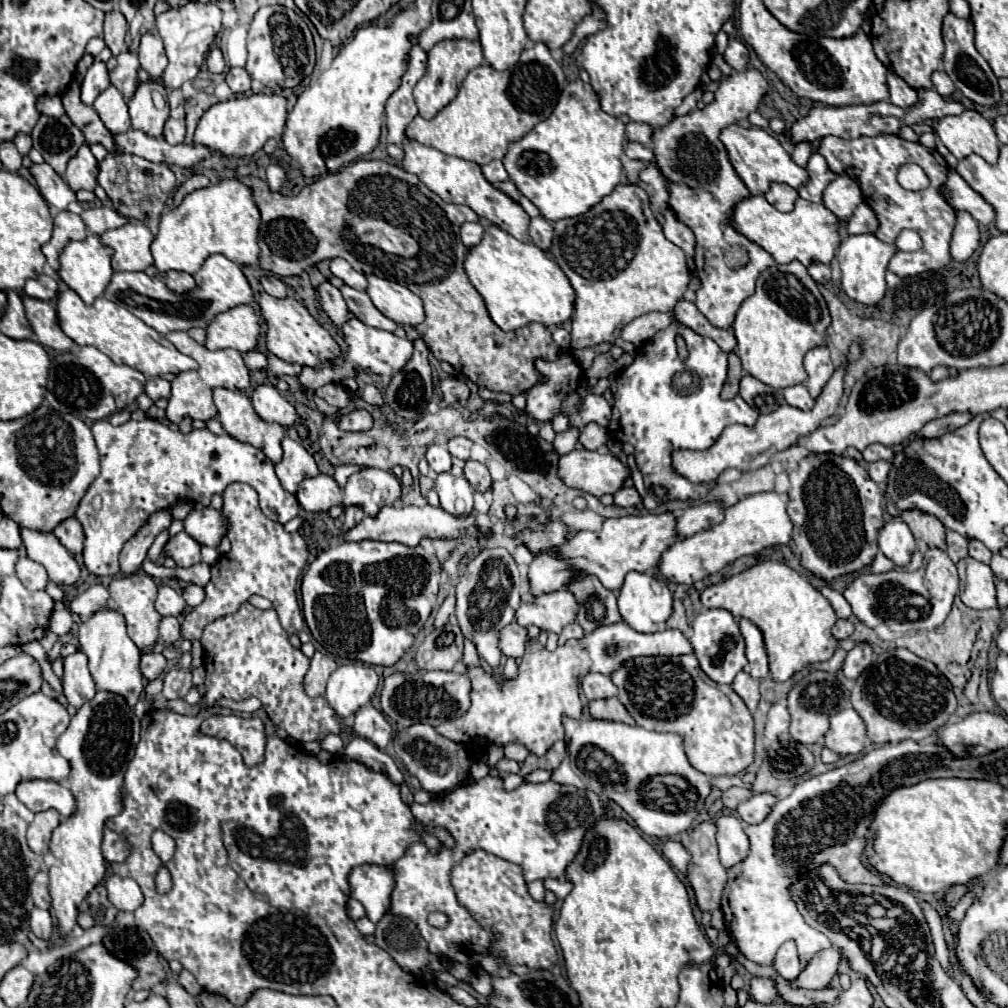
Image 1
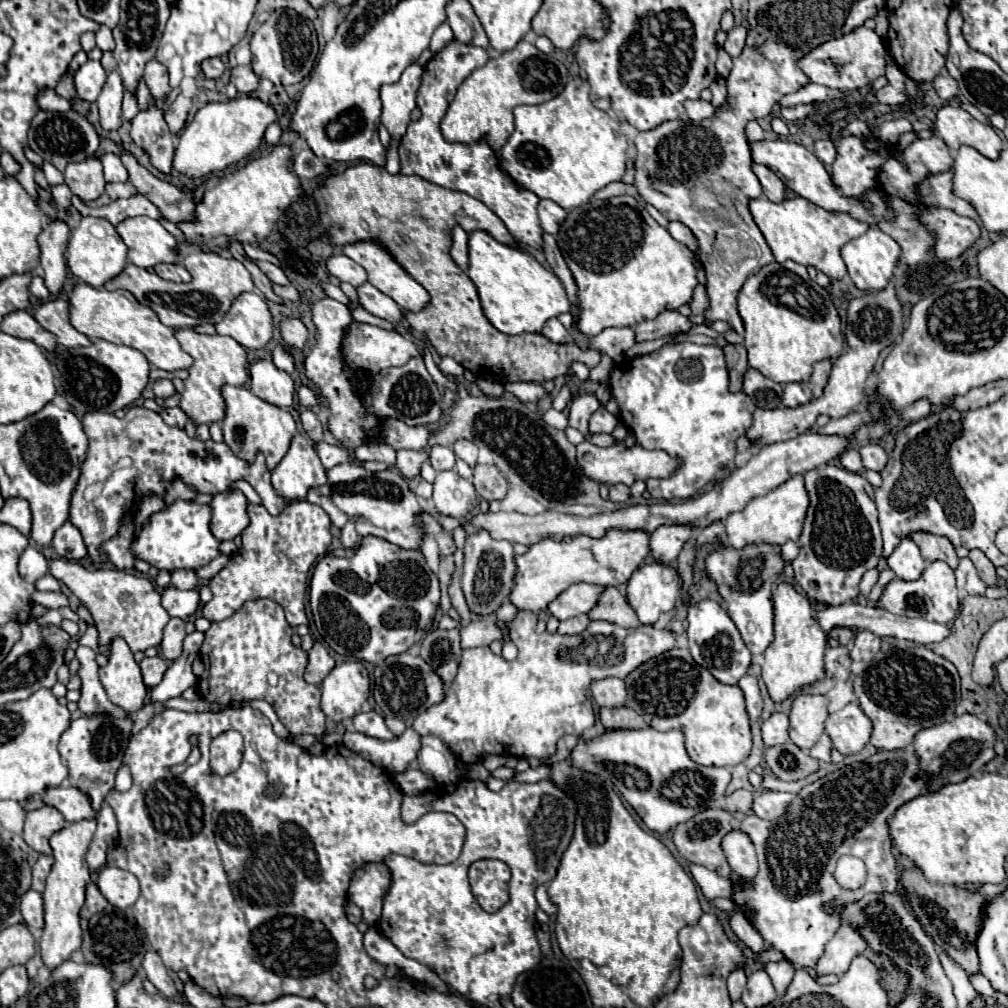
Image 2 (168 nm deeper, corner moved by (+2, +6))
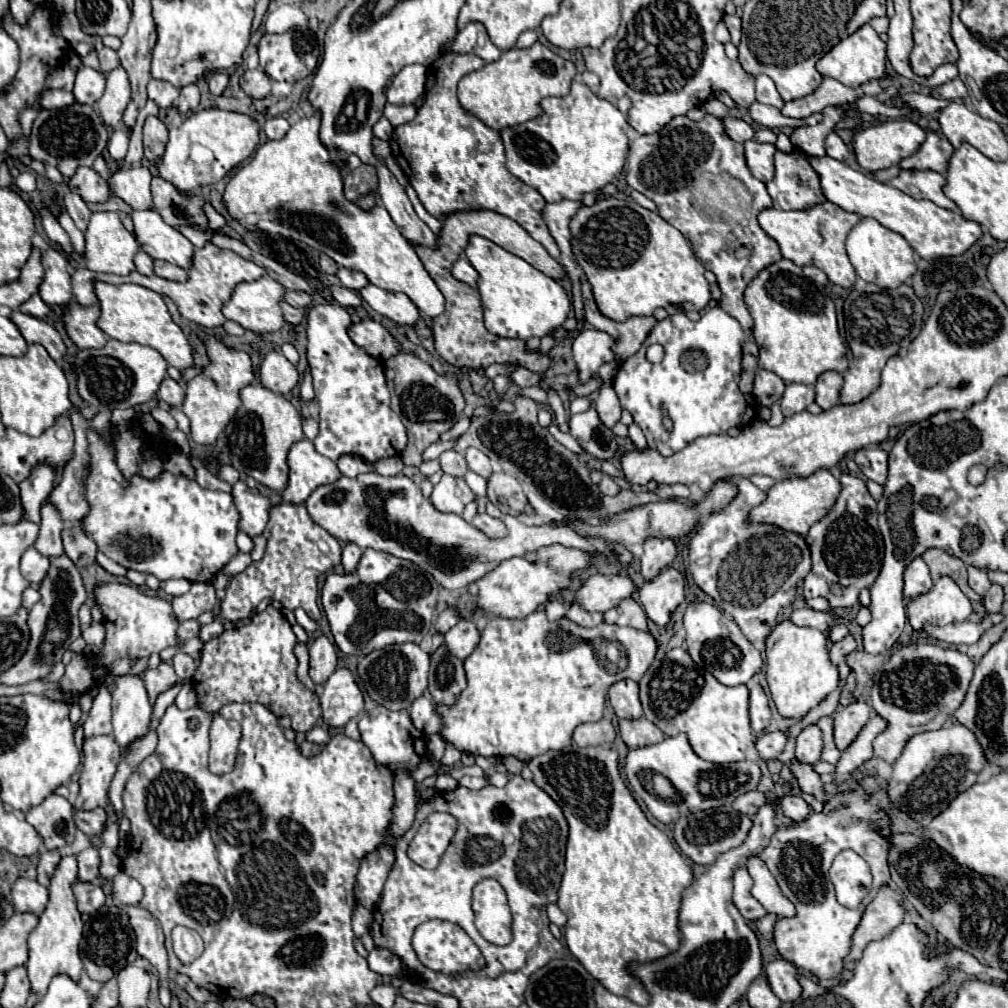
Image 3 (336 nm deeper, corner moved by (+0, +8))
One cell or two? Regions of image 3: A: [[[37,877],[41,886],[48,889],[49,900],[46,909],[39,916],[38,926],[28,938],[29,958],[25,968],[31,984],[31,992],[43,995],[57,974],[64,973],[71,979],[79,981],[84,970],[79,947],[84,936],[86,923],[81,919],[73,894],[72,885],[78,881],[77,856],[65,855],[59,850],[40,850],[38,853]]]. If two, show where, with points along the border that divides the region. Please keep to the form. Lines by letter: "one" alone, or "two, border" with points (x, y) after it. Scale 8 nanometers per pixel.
A: two, border (63, 857), (59, 860), (49, 877), (48, 886)

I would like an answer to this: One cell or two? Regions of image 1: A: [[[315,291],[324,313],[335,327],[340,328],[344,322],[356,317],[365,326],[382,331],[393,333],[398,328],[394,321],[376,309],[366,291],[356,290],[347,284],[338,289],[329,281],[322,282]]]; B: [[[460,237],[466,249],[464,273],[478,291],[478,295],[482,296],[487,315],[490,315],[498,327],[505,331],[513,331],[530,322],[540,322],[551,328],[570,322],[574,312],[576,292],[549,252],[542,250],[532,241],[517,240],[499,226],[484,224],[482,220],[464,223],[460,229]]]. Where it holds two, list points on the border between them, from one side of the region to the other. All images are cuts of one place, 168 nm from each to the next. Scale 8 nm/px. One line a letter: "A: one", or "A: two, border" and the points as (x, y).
A: two, border (340, 289), (339, 292), (345, 306), (353, 316)
B: two, border (486, 224), (480, 241), (471, 245), (466, 250)

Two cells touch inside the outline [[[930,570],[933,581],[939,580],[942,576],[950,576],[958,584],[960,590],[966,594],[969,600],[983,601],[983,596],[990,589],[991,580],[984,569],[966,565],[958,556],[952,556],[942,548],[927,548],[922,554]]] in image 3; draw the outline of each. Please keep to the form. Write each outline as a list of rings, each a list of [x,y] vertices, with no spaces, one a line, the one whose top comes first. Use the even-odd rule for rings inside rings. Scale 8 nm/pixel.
[[[938,547],[927,548],[921,556],[930,570],[933,581],[939,580],[942,576],[950,576],[950,579],[954,579],[955,584],[958,584],[960,590],[970,598],[969,600],[974,602],[983,601],[983,597],[976,594],[968,585],[968,565],[961,559],[958,559],[958,556],[952,556]]]
[[[969,565],[967,567],[967,581],[970,588],[980,597],[983,597],[990,589],[991,580],[988,579],[988,575],[986,575],[984,569]]]

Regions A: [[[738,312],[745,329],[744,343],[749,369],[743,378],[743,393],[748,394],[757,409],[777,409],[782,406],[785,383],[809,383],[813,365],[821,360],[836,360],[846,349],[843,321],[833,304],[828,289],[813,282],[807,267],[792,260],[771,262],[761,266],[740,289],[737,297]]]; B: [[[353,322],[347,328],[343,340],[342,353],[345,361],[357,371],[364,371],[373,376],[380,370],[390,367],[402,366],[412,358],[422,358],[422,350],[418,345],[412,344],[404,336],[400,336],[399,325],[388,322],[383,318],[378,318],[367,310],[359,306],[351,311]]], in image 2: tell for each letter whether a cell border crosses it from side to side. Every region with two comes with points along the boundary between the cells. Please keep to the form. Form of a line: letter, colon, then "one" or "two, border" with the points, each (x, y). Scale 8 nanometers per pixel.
A: two, border (749, 367), (757, 369), (783, 386)
B: two, border (353, 321), (370, 323), (385, 329), (397, 329)

